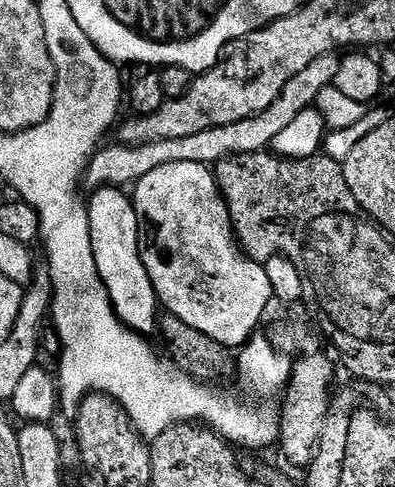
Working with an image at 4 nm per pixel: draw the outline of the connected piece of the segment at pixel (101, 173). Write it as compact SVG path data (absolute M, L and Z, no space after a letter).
M326 53L321 59L313 59L313 63L305 67L305 71L293 75L293 79L285 83L283 94L273 103L269 103L265 111L249 119L241 119L241 123L229 123L229 127L209 127L209 131L200 131L198 135L185 135L185 139L167 139L161 143L104 144L87 165L86 188L88 185L88 190L94 191L104 187L127 187L145 179L149 171L157 171L157 167L165 167L165 163L201 163L214 167L227 157L270 150L275 144L277 135L281 135L285 127L289 127L289 123L293 123L293 119L301 115L301 111L312 108L318 102L321 91L325 91L325 87L332 85L338 65L339 57L335 53Z

